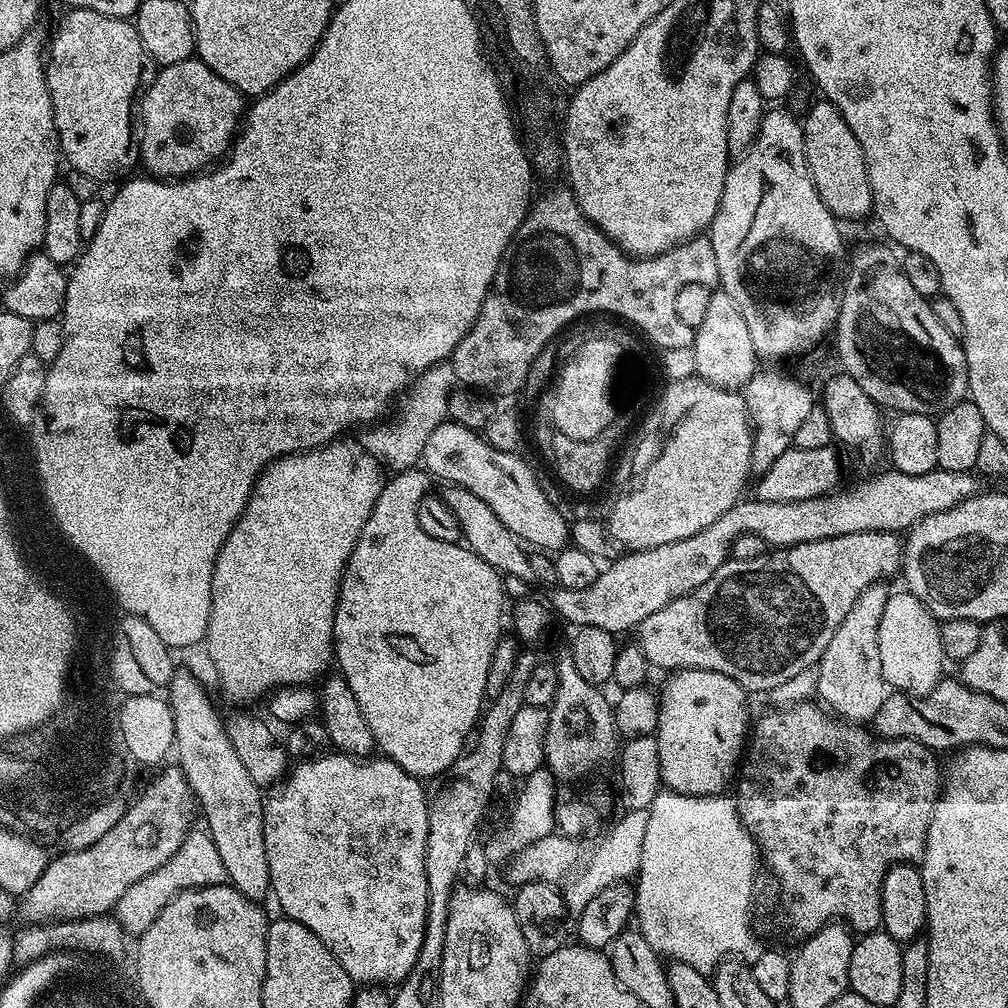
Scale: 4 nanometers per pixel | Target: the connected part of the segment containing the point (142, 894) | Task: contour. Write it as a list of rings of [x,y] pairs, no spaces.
[[[189,838],[184,840],[182,846],[178,846],[176,853],[162,867],[154,870],[154,874],[142,878],[137,884],[130,886],[130,890],[126,890],[126,894],[122,894],[122,898],[115,906],[114,916],[120,921],[120,927],[124,929],[125,933],[145,932],[150,926],[150,922],[154,922],[154,918],[158,918],[158,914],[162,914],[164,907],[179,892],[225,883],[226,873],[222,866],[222,858],[218,858],[218,850],[212,839],[203,839]]]

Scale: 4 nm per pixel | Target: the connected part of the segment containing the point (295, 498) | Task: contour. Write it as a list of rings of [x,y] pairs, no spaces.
[[[337,438],[330,444],[325,444],[321,447],[311,449],[306,452],[294,452],[291,456],[278,456],[267,468],[260,474],[260,479],[256,481],[256,486],[252,490],[252,497],[248,499],[248,505],[244,507],[244,513],[238,518],[236,525],[230,530],[230,534],[226,538],[226,542],[220,548],[220,553],[216,559],[214,566],[214,574],[212,575],[212,613],[210,614],[210,622],[208,623],[208,634],[206,637],[206,645],[208,644],[208,656],[212,659],[212,664],[216,667],[216,676],[220,679],[220,684],[224,687],[224,692],[232,700],[256,700],[259,696],[267,697],[269,694],[275,693],[277,690],[287,688],[289,686],[308,686],[313,682],[319,681],[321,677],[329,671],[328,667],[333,667],[334,664],[334,645],[332,643],[332,631],[334,630],[334,618],[336,617],[336,603],[340,597],[340,582],[344,578],[344,569],[348,567],[348,560],[352,556],[352,551],[356,549],[358,538],[362,534],[362,530],[366,526],[366,522],[370,518],[370,514],[374,510],[374,506],[380,497],[380,491],[384,489],[386,483],[385,469],[382,467],[379,460],[370,455],[363,446],[355,439]]]

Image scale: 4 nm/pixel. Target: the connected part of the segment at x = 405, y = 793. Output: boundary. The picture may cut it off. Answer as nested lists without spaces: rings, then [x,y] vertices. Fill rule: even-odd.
[[[320,754],[315,758],[305,758],[295,765],[285,775],[279,784],[275,785],[267,793],[264,802],[264,841],[266,842],[266,862],[270,866],[270,889],[271,895],[276,895],[276,900],[280,903],[280,908],[285,917],[294,922],[302,922],[302,926],[306,926],[306,930],[310,930],[320,941],[328,947],[334,954],[334,958],[338,958],[338,962],[342,966],[342,970],[346,970],[346,974],[350,974],[350,978],[360,986],[391,986],[399,985],[410,974],[410,970],[414,966],[414,962],[418,962],[418,954],[422,950],[422,934],[426,930],[426,910],[428,909],[428,887],[426,886],[426,838],[428,837],[428,793],[425,785],[421,783],[415,776],[411,776],[406,770],[402,770],[402,766],[398,766],[394,761],[387,758],[357,758],[354,756],[345,756],[343,754]]]

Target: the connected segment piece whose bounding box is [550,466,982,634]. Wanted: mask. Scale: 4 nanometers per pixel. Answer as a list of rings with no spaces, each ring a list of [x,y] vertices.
[[[936,467],[930,474],[902,474],[895,470],[880,472],[849,492],[833,491],[802,502],[766,502],[741,499],[718,522],[706,530],[666,546],[641,552],[625,551],[609,568],[605,567],[590,586],[582,590],[553,587],[550,608],[557,617],[569,620],[576,628],[598,626],[613,634],[631,633],[654,610],[662,610],[674,598],[694,591],[718,566],[730,559],[732,544],[742,534],[754,534],[768,546],[791,546],[811,540],[825,540],[859,532],[907,533],[922,518],[950,510],[981,491],[981,481],[972,472],[951,472]]]

